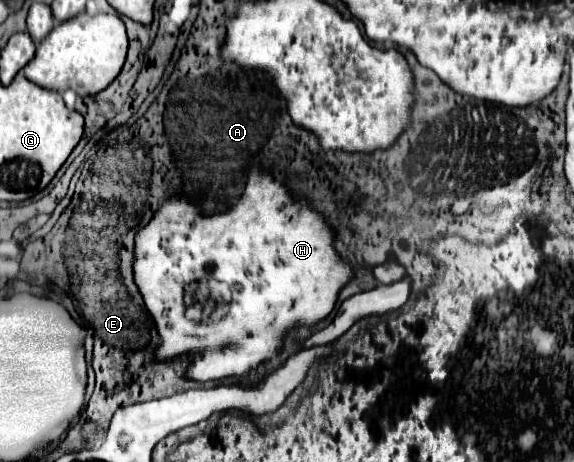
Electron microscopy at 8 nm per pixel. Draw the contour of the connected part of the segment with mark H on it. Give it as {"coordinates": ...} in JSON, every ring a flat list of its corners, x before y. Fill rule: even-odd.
{"coordinates":[[257,167,251,169,251,175,249,175,249,181,247,181,247,187,245,187,245,193,243,193,239,205,235,205,227,213,221,213,221,215,215,215,215,217,201,217,199,209,193,203,189,203,187,199,183,199,183,197,165,199,163,207,153,215,149,225,137,233,135,265,133,265,133,269,135,269,135,283,137,283,141,295,145,299,145,305,147,305,149,313,153,315,153,319,157,323,157,331,159,331,159,337,161,337,161,345,157,347,157,357,171,359,171,357,179,357,179,355,185,355,185,353,195,353,195,363,191,363,191,367,187,371,187,377,195,379,195,381,211,381,211,379,225,379,225,377,235,377,235,375,251,373,261,361,271,359,277,353,277,349,281,345,281,339,283,339,283,335,285,335,285,331,289,327,293,327,297,323,301,323,301,325,315,325,317,321,327,317,333,311,333,307,335,307,339,289,351,279,351,269,335,253,335,249,333,249,333,233,325,225,323,217,319,213,311,211,309,205,305,207,305,205,295,203,285,187,281,187,279,183,273,183,273,179,269,175,265,175,265,173,261,173,261,169,257,169],[203,277,213,277,217,281,229,281,231,283,233,299,231,299,227,315,221,321,215,321,215,323,197,323,197,321,187,321,187,317,185,317,185,303,183,303,185,285,187,285,187,281,197,281,197,279,203,279]]}

